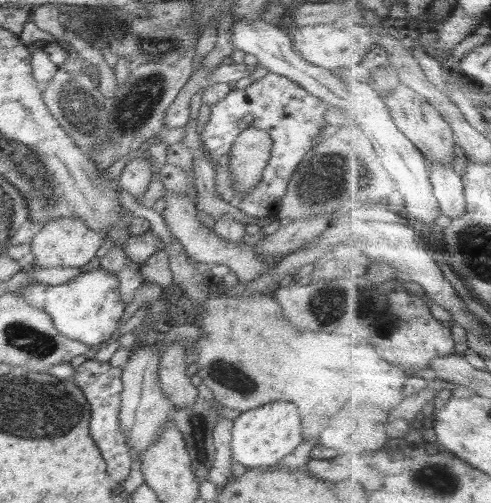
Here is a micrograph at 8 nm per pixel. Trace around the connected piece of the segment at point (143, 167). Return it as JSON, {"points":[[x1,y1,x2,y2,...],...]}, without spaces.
{"points":[[133,158,126,162,117,185,130,195,142,198,152,181,151,163,146,158]]}

